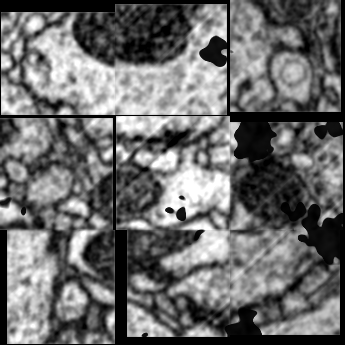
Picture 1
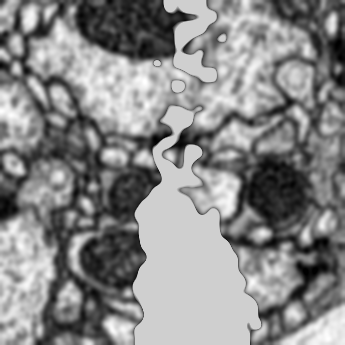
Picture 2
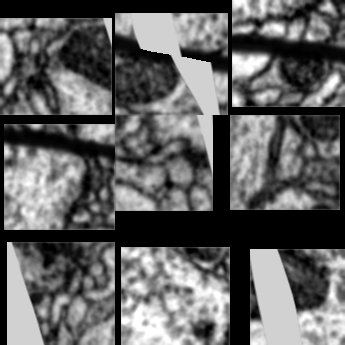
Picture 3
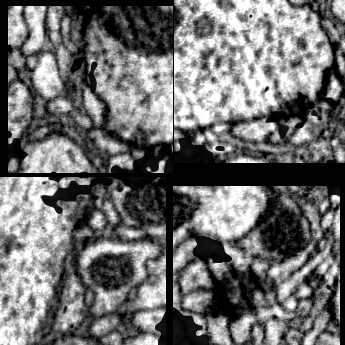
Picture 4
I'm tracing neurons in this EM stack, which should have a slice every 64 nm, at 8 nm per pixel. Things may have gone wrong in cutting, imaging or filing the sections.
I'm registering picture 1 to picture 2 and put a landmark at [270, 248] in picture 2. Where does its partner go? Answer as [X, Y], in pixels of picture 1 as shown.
[265, 238]

